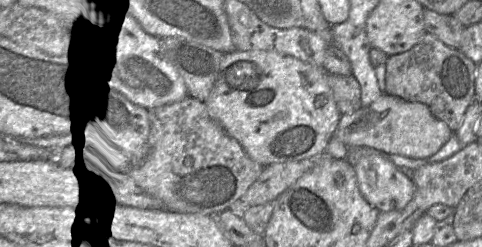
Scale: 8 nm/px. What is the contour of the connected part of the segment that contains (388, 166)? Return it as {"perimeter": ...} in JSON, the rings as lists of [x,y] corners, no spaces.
{"perimeter":[[[349,147],[347,160],[356,173],[358,188],[363,198],[380,212],[401,210],[412,199],[415,185],[407,170],[398,168],[381,151],[368,147]]]}

